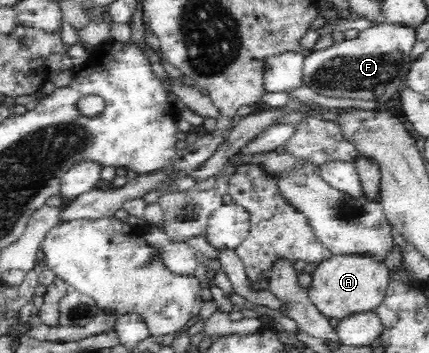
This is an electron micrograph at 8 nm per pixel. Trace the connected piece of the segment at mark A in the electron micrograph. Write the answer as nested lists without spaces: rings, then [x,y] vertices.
[[[332,253],[320,260],[312,273],[313,282],[309,288],[309,300],[328,319],[343,320],[356,312],[375,311],[383,300],[389,280],[389,268],[377,255],[367,253]]]

